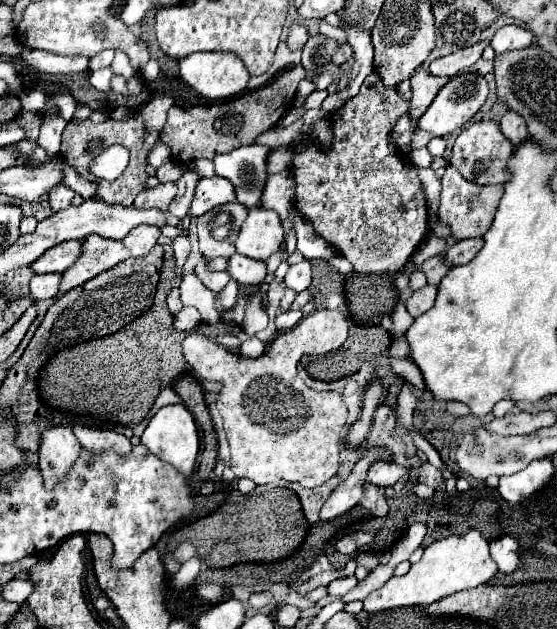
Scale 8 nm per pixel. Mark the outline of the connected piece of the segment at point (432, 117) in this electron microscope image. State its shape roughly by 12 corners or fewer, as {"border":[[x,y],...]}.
{"border":[[477,73],[439,89],[417,127],[447,137],[473,119],[489,85]]}

